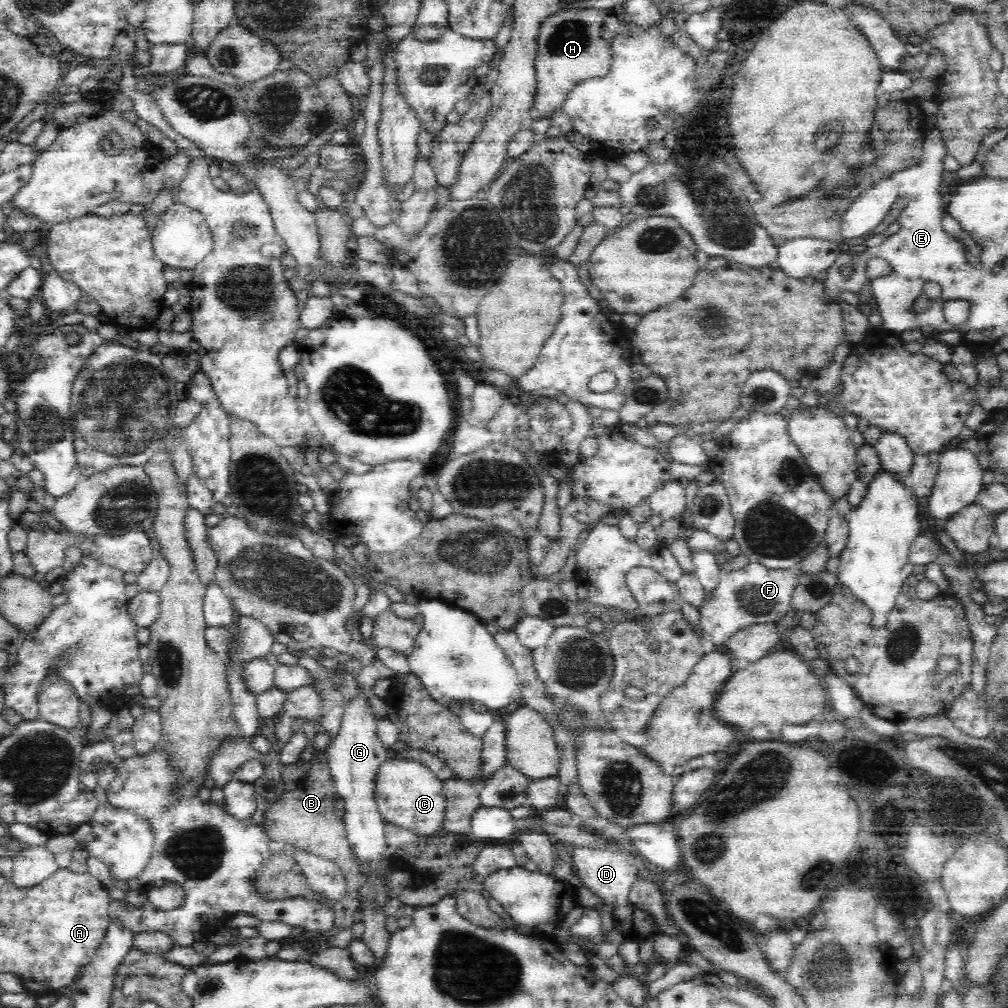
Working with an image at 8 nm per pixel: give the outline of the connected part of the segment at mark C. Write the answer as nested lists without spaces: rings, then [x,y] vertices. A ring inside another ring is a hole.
[[[390,758],[382,763],[375,780],[375,799],[384,821],[407,828],[418,836],[442,833],[445,819],[446,797],[441,781],[420,761]]]

